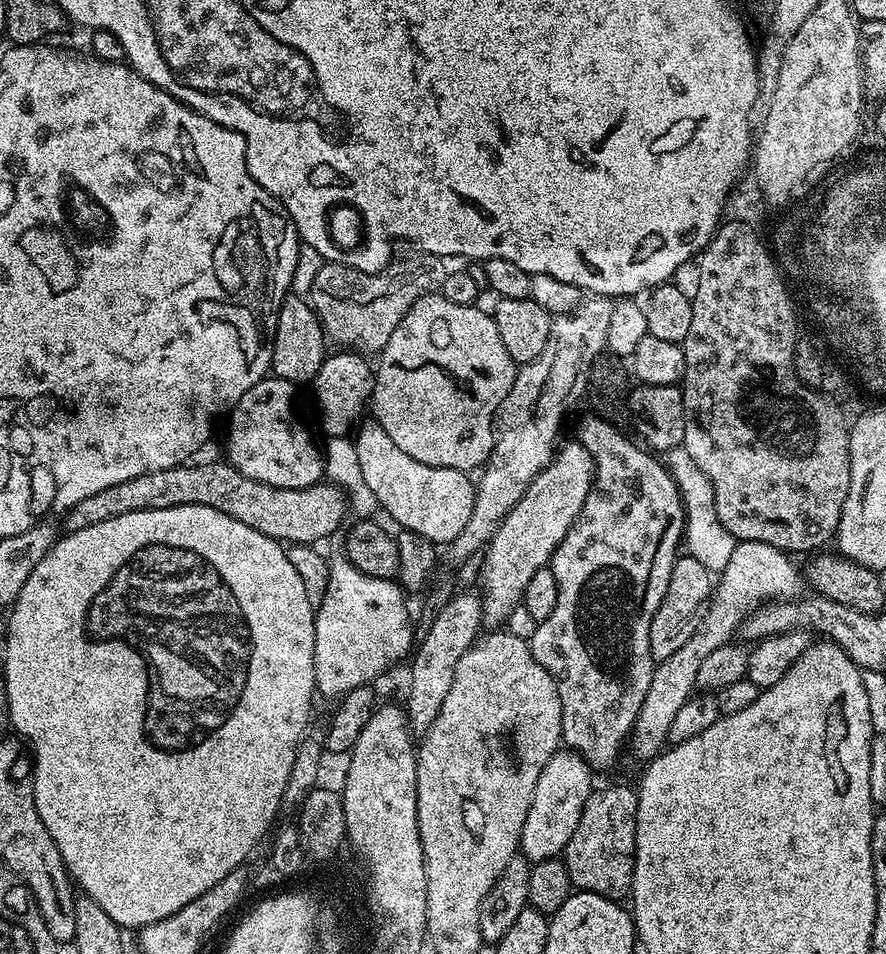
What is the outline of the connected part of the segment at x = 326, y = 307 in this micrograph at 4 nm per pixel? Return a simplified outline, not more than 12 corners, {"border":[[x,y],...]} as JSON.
{"border":[[441,257],[326,262],[307,294],[329,341],[379,354],[435,293]]}

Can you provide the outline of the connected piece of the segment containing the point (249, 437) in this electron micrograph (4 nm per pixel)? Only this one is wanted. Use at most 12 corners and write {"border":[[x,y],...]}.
{"border":[[289,380],[239,393],[226,460],[279,488],[321,483],[325,453]]}

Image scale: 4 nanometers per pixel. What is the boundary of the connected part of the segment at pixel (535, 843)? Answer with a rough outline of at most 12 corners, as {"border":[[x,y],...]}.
{"border":[[571,750],[542,766],[519,851],[563,853],[592,797],[593,769]]}

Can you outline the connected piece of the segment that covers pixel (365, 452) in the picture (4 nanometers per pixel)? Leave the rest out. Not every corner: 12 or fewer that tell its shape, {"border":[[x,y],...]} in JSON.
{"border":[[372,418],[355,429],[377,505],[437,546],[462,534],[469,473],[426,466]]}

